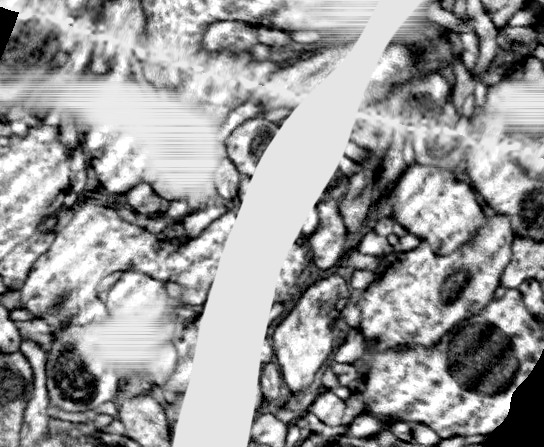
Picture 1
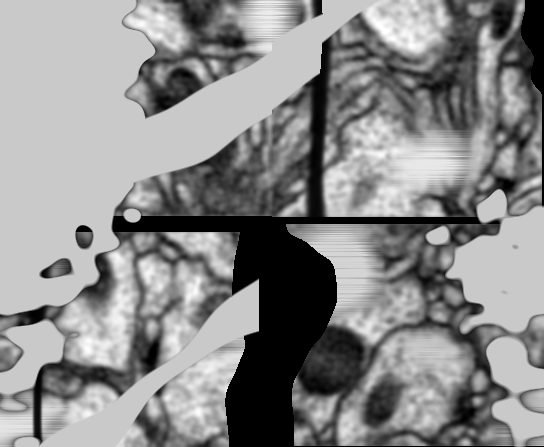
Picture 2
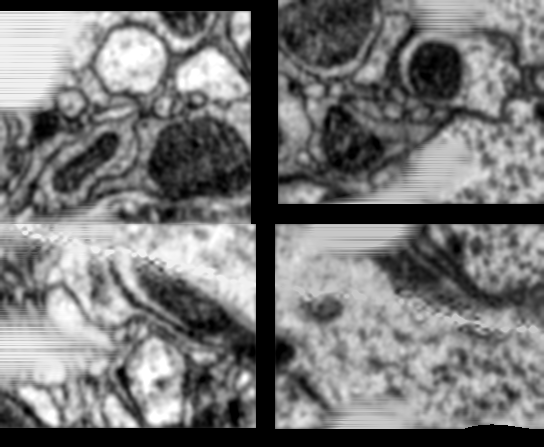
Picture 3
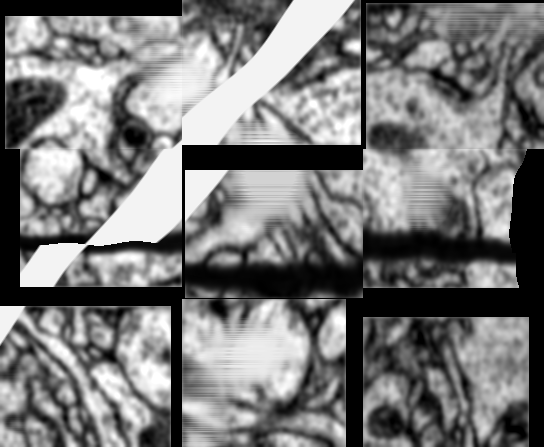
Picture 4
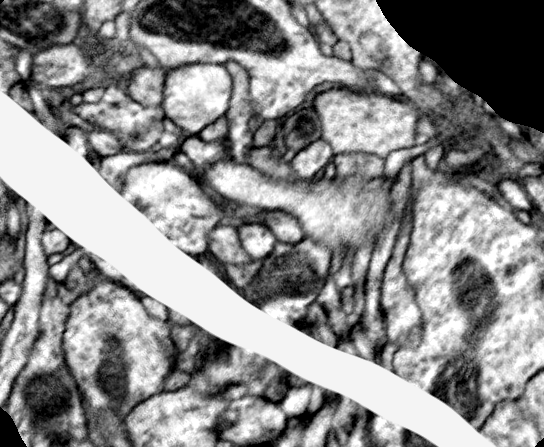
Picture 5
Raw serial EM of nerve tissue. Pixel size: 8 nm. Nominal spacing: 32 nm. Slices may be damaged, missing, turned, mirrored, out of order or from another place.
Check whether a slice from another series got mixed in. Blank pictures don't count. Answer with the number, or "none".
3

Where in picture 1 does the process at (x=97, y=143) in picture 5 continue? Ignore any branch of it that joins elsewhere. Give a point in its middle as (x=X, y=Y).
(x=271, y=384)

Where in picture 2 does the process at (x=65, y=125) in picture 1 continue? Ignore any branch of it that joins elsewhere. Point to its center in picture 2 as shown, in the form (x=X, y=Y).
(x=476, y=9)

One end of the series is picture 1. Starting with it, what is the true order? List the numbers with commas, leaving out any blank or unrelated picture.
1, 2, 4, 5

